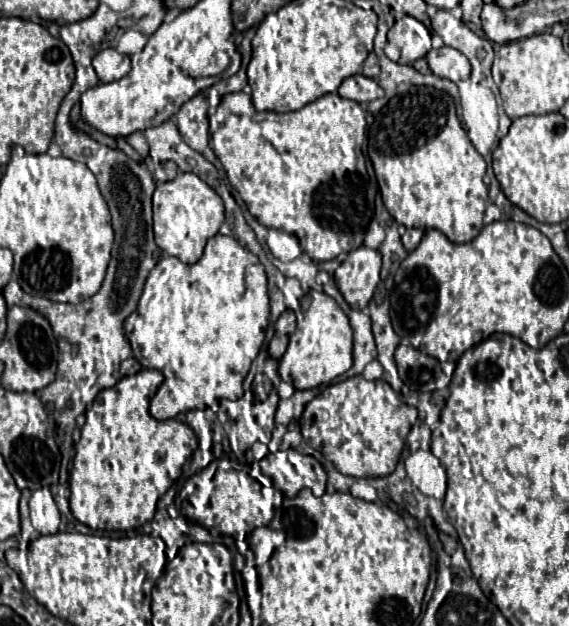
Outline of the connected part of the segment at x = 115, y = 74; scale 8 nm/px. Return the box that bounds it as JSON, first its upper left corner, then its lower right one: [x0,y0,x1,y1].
[94,48,130,84]

